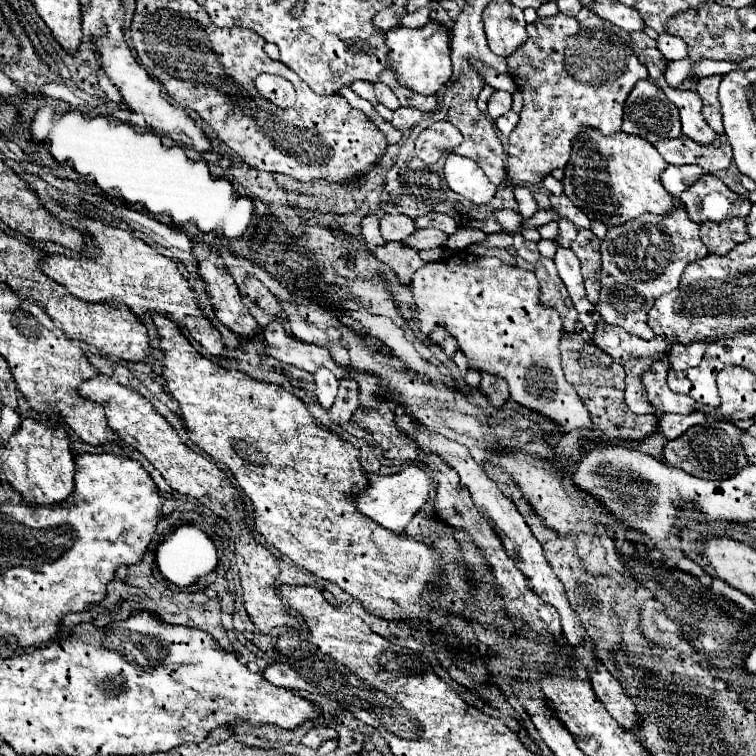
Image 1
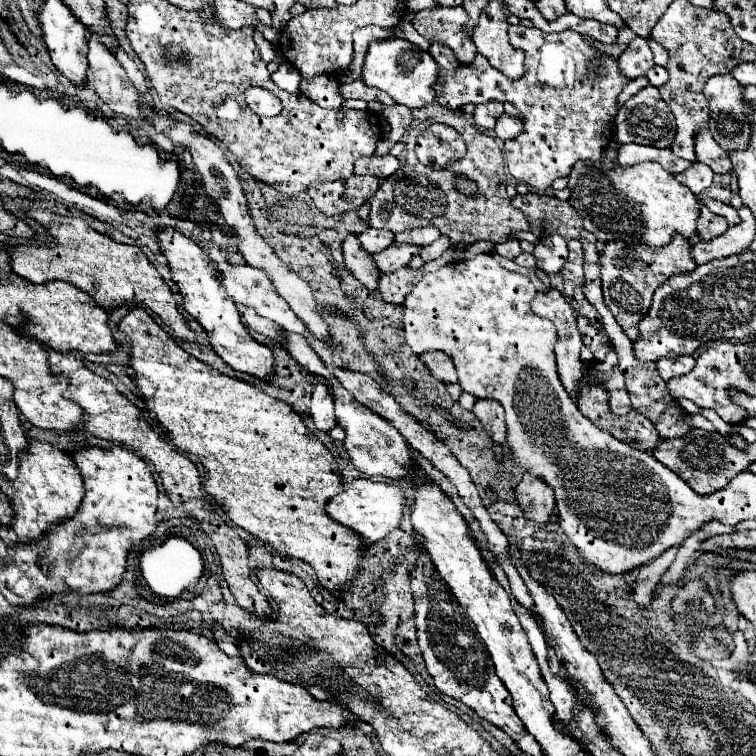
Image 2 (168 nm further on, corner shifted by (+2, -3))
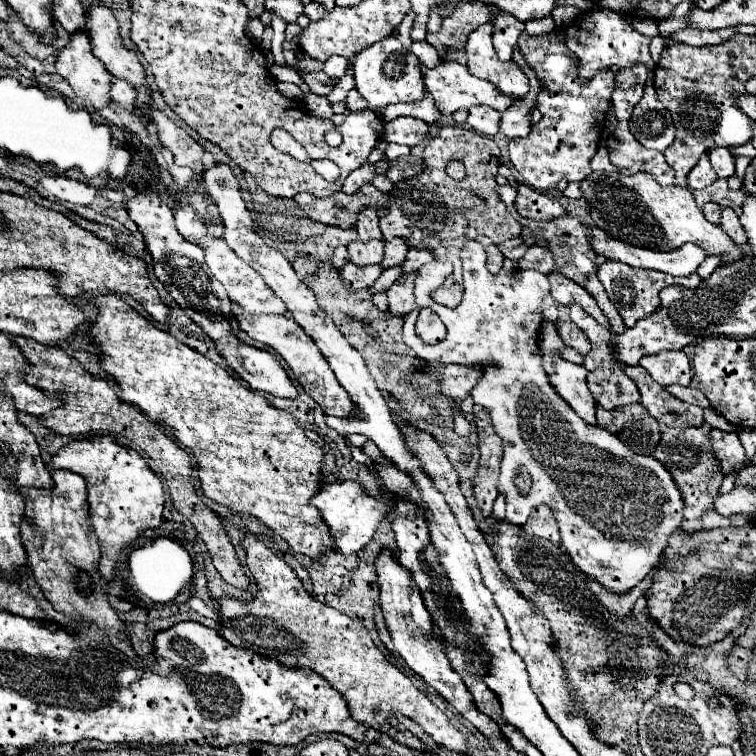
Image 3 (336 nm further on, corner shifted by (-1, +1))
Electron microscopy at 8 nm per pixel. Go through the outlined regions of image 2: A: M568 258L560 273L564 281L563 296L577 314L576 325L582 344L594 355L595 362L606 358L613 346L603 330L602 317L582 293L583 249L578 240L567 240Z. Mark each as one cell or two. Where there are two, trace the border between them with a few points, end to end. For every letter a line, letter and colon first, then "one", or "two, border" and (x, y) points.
A: two, border (577, 316), (582, 315), (593, 326), (602, 329)

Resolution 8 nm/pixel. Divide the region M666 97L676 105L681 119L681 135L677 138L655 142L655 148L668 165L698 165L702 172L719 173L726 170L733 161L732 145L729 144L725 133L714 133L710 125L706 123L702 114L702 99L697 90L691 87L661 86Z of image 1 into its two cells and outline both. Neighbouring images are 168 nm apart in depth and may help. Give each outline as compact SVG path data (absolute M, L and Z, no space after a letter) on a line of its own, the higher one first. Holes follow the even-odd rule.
M661 86L666 97L676 105L681 119L681 135L688 136L695 142L708 144L715 139L715 133L706 123L702 114L702 99L697 90L691 87Z
M715 133L715 139L708 144L680 135L655 142L655 148L668 165L698 165L702 172L719 173L733 161L732 145L725 133Z

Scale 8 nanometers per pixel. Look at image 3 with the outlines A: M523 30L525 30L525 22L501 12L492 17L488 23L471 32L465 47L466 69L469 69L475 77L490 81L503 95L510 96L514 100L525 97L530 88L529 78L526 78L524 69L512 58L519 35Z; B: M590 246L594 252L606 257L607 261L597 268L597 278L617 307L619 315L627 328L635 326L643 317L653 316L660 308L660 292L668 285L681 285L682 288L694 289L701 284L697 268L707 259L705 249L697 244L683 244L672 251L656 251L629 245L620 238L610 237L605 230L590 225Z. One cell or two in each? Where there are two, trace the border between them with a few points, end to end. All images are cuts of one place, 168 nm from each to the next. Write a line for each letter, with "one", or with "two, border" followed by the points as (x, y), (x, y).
A: two, border (496, 16), (492, 28), (492, 46), (502, 60), (509, 60), (511, 57)
B: two, border (607, 260), (615, 259), (634, 267), (661, 270), (673, 275), (686, 275), (695, 272)

